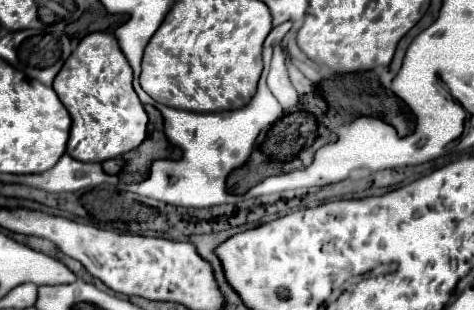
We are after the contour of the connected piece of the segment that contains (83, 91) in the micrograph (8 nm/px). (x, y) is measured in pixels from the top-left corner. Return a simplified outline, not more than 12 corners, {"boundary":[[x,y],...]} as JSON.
{"boundary":[[112,33],[86,35],[54,79],[66,153],[114,159],[148,115]]}

